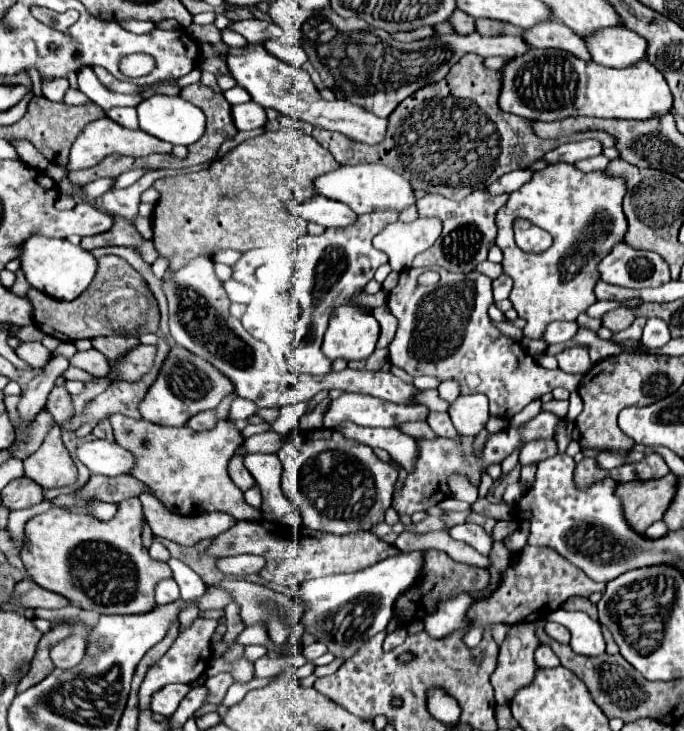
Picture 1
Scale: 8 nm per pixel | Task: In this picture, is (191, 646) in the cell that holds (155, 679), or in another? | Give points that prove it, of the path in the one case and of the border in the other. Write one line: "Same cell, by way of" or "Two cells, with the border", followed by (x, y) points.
Same cell, by way of (174, 669), (179, 656)

